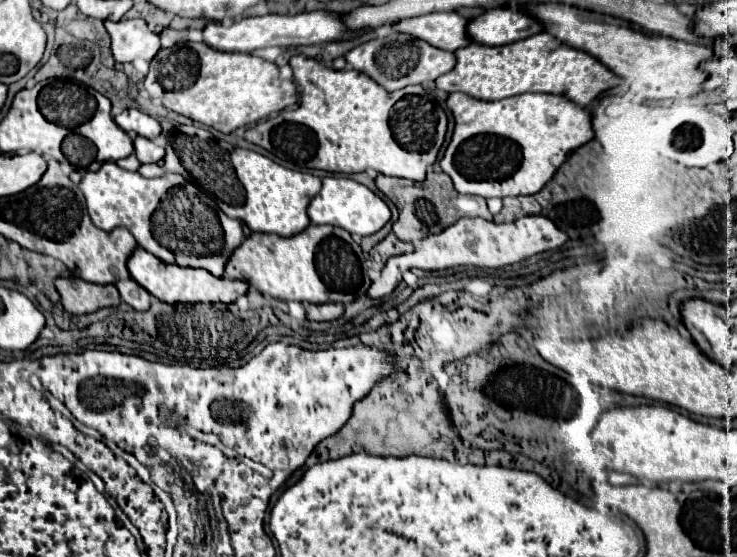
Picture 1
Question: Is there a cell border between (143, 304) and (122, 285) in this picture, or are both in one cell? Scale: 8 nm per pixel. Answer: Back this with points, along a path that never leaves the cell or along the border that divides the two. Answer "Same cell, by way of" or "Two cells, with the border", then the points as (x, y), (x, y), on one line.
Same cell, by way of (130, 299)

